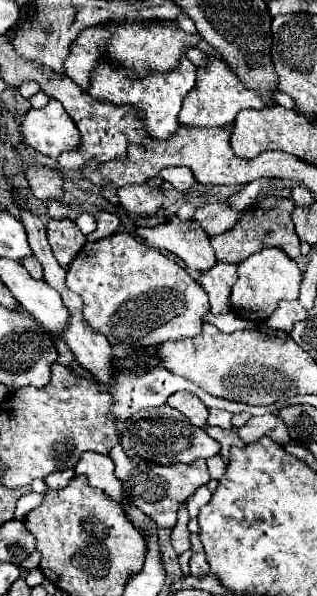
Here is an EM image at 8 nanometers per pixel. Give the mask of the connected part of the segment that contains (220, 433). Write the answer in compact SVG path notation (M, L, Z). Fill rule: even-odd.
M205 427L205 431L207 431L209 437L213 437L213 439L221 445L221 453L219 453L219 455L223 455L223 457L229 457L229 449L231 449L231 447L243 447L243 445L245 445L233 429Z

